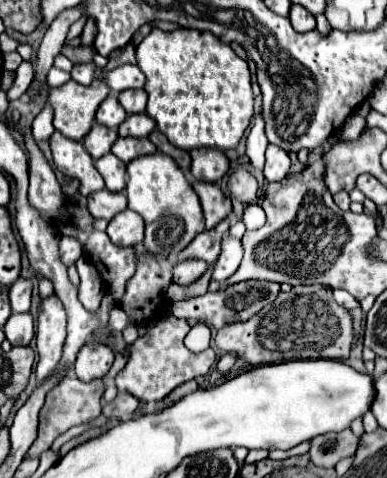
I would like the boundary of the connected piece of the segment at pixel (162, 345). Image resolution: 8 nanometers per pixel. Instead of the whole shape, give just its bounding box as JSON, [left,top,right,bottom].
[116,315,216,403]

